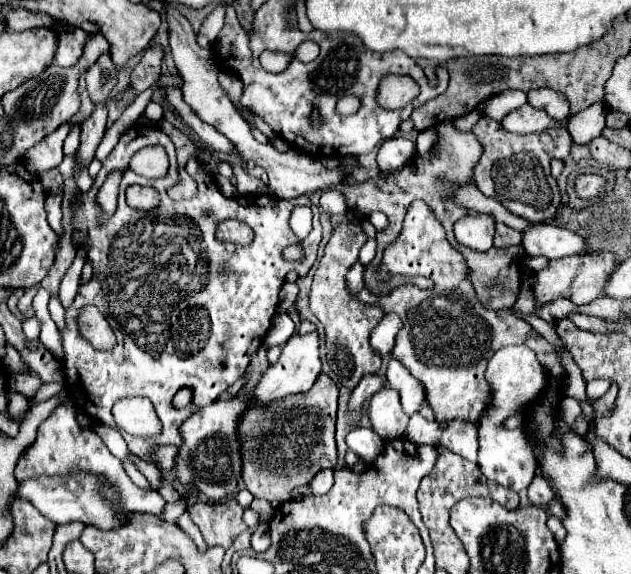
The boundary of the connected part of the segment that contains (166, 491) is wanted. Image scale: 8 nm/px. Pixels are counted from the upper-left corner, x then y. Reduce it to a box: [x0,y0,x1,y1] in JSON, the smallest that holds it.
[159,476,181,503]

